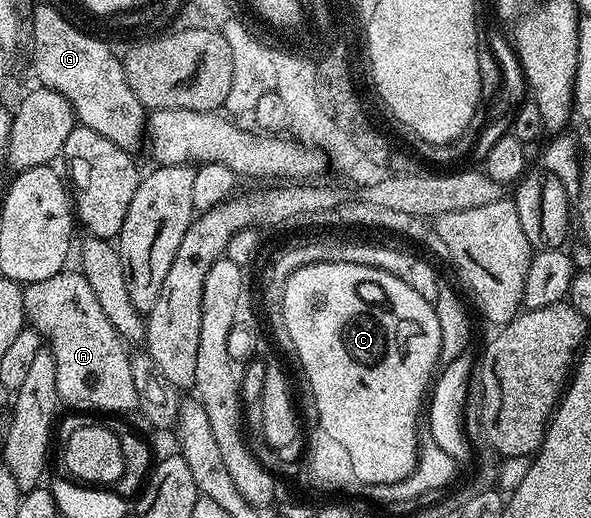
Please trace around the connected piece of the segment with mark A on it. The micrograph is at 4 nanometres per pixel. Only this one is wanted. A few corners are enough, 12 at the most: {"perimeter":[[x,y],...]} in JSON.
{"perimeter":[[65,270],[23,285],[68,410],[138,405],[129,345]]}

